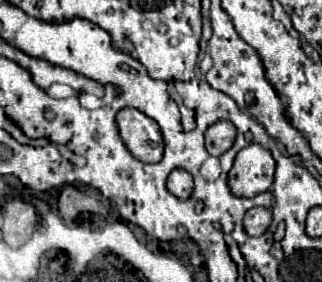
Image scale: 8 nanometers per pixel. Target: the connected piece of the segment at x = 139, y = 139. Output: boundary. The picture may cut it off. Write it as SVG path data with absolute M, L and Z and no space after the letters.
M121 109L117 127L127 149L143 163L157 163L163 157L163 137L159 125L137 109Z

